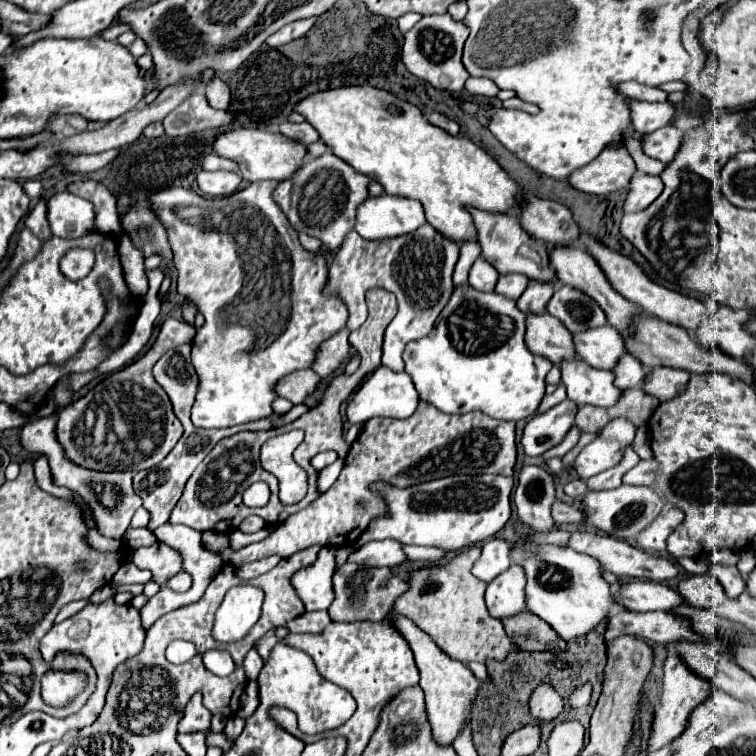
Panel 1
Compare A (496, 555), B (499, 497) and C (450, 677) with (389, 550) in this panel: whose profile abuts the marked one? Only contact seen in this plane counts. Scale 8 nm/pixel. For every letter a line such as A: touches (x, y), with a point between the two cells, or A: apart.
A: apart
B: touches (380, 539)
C: apart

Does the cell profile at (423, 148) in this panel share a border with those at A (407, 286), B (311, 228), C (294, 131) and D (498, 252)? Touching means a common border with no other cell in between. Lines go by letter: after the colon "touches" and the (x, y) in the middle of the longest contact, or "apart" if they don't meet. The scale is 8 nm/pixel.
A: touches (442, 234)
B: touches (349, 164)
C: touches (314, 128)
D: touches (482, 210)

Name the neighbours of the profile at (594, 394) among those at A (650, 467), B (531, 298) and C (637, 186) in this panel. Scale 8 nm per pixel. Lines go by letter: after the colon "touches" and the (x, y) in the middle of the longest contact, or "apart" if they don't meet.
A: apart
B: apart
C: apart

